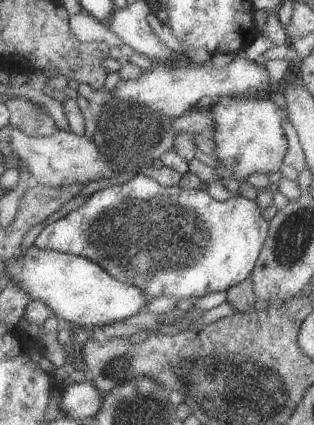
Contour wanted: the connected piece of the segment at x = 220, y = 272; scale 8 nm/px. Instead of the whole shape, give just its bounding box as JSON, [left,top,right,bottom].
[33,173,268,300]

